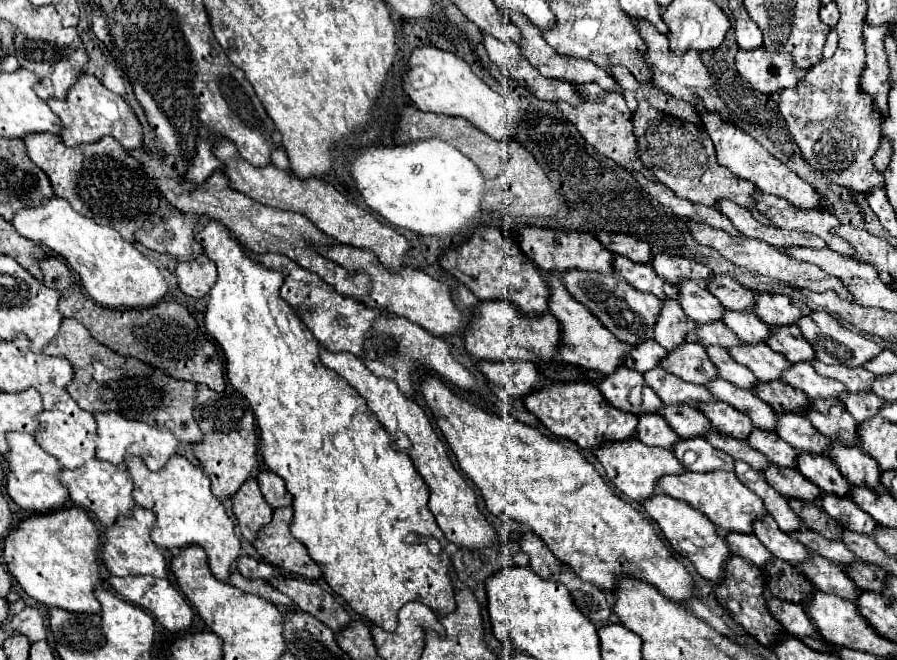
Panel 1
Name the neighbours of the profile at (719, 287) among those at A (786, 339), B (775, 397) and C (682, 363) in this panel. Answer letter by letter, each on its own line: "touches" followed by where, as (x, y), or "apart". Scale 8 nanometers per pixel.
A: apart
B: apart
C: apart

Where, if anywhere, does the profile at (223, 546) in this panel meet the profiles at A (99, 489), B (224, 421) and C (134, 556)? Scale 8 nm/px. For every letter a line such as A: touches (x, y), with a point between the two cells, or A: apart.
A: touches (133, 484)
B: touches (210, 485)
C: touches (152, 525)

